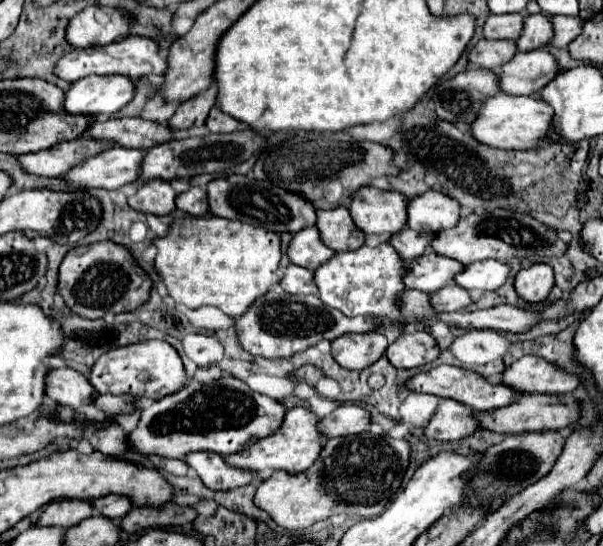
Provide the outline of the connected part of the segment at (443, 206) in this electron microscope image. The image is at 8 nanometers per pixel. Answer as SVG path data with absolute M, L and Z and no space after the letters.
M427 191L409 201L409 227L415 231L433 231L455 227L461 217L461 205L457 199Z

